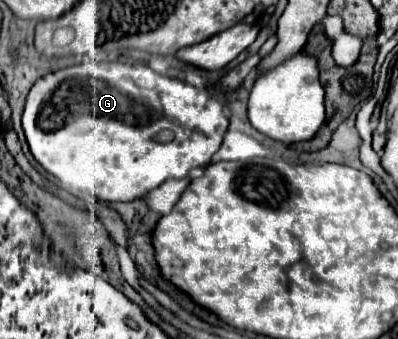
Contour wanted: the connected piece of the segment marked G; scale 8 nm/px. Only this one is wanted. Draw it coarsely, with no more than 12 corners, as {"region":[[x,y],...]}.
{"region":[[144,64],[42,76],[22,128],[62,186],[142,198],[210,164],[216,92]]}

